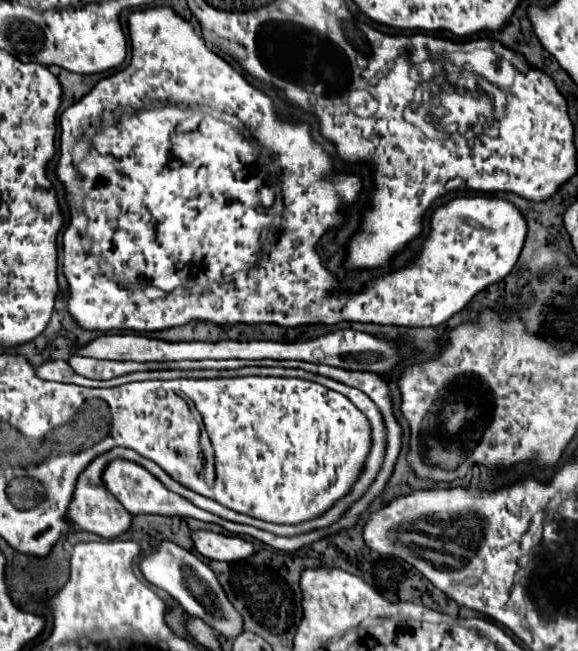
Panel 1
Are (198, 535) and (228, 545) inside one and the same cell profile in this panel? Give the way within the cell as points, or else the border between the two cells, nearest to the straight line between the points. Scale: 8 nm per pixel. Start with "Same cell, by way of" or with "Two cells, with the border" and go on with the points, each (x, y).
Same cell, by way of (214, 539)

